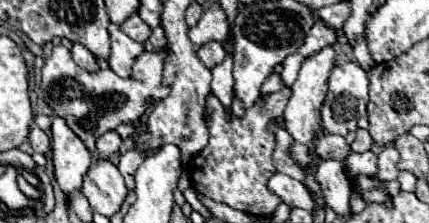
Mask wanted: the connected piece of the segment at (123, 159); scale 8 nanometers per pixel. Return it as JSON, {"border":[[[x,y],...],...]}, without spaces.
{"border":[[[130,149],[124,155],[120,155],[120,163],[118,169],[122,173],[122,177],[126,179],[128,189],[134,189],[134,173],[140,167],[140,163],[150,155],[152,151],[140,151],[140,149]]]}

